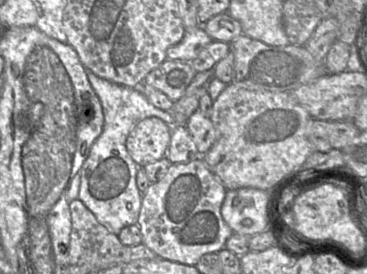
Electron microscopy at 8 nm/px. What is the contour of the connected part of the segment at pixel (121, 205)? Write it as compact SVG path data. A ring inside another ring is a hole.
M86 70L86 74L100 100L104 125L102 133L93 143L88 157L79 170L78 199L106 229L118 236L124 227L137 224L142 204L142 193L136 185L136 175L140 167L126 149L127 136L131 129L145 118L157 117L170 127L175 126L175 119L171 112L153 106L137 89L99 78L89 70Z

